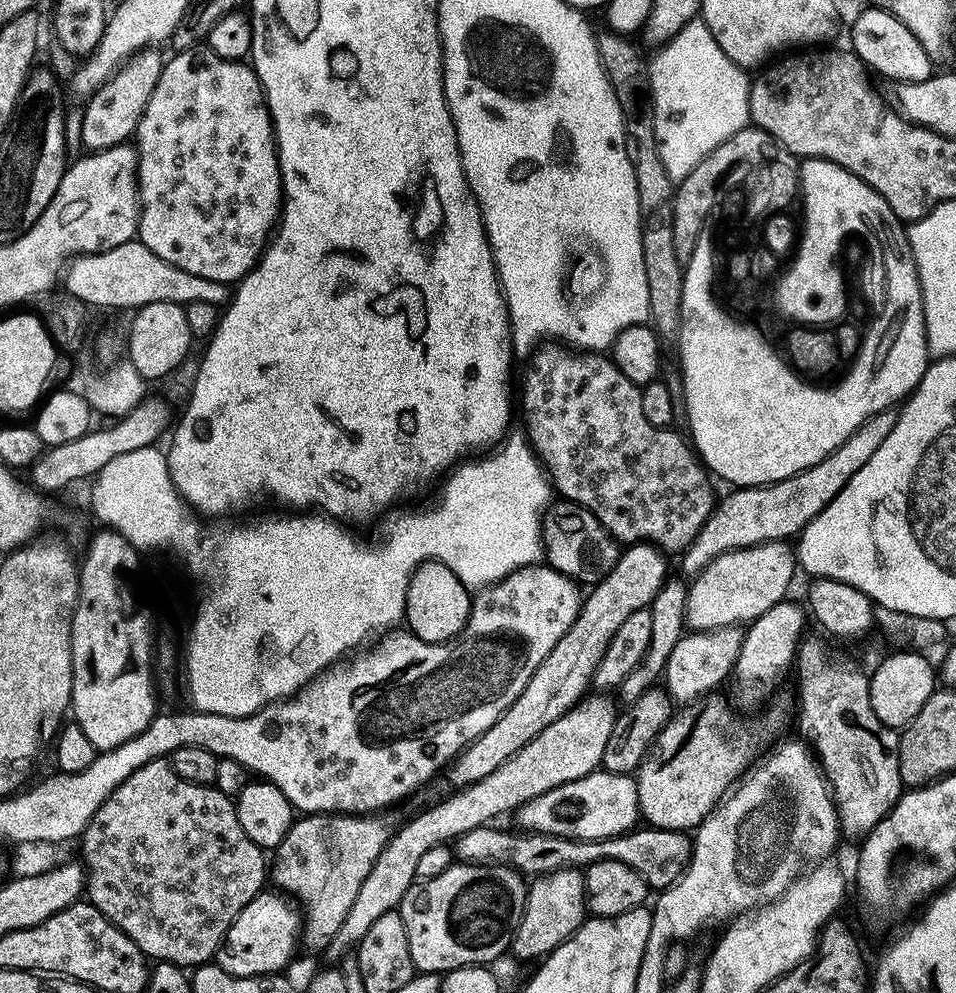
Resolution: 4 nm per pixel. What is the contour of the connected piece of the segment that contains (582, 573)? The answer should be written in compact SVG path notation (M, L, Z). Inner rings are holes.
M571 502L559 503L553 503L544 514L540 529L543 559L547 567L561 572L581 586L597 584L610 574L610 570L614 570L622 551L621 545L612 539L590 510Z

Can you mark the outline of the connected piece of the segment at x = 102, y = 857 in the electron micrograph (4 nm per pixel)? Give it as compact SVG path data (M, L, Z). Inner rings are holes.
M158 759L146 762L113 790L110 798L102 802L102 806L94 814L94 818L84 828L82 841L84 840L84 857L82 863L86 869L86 900L102 913L138 950L156 962L165 964L177 964L185 970L195 969L201 964L215 961L216 952L222 946L227 931L242 909L252 899L266 888L266 852L250 839L246 830L242 830L242 822L238 822L236 806L231 795L219 792L219 787L206 784L194 784L178 778L176 771L172 769L167 759Z

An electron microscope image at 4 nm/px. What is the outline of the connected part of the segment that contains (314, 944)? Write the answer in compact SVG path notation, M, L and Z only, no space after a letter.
M304 814L293 819L286 838L276 845L276 857L270 860L270 880L281 893L300 899L300 936L304 946L325 951L342 922L346 922L346 914L350 914L350 906L354 906L366 874L370 874L378 854L388 845L390 827L382 817L380 814Z

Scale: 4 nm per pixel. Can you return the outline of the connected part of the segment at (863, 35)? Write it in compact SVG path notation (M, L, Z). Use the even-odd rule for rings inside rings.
M887 7L868 8L856 16L852 24L851 51L863 62L865 69L877 72L897 85L926 82L934 74L933 57L926 54L922 42Z

